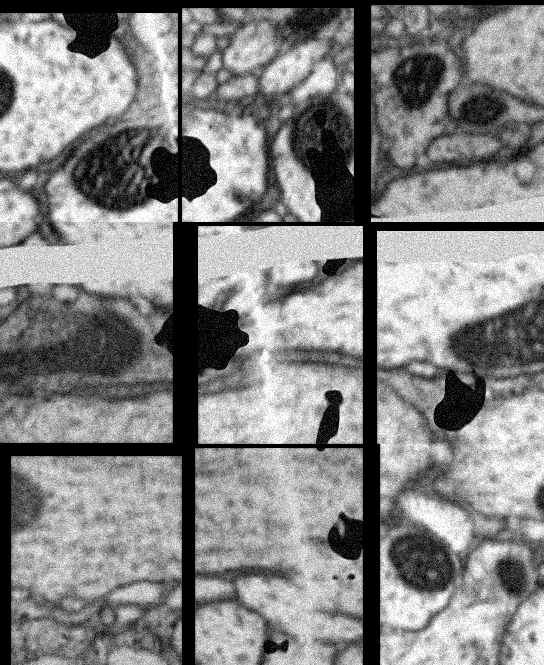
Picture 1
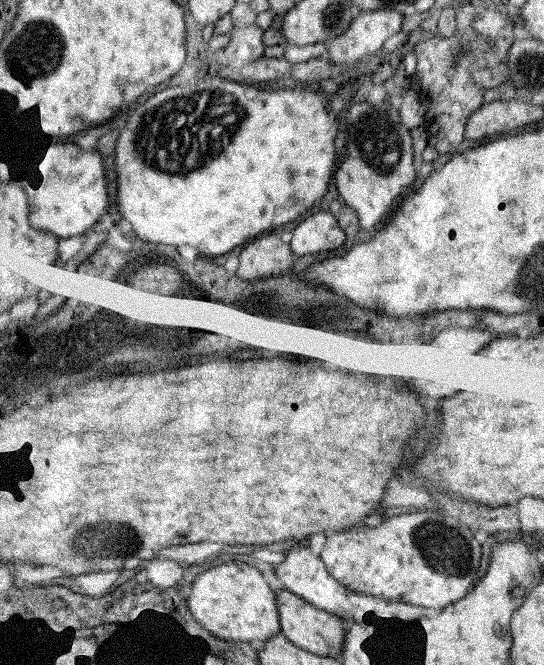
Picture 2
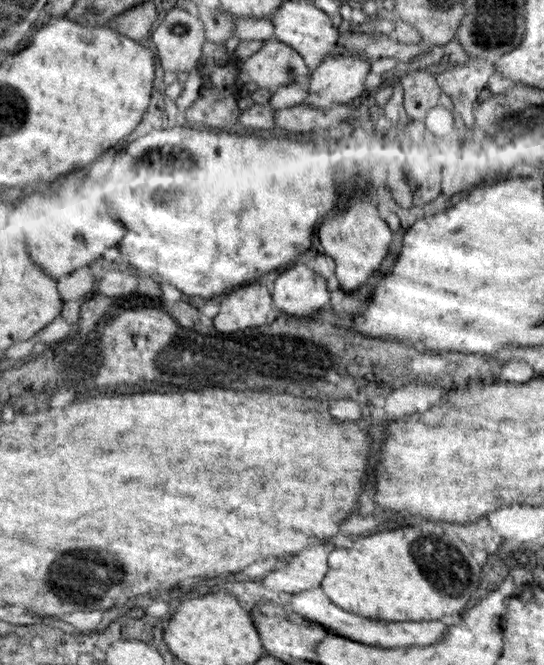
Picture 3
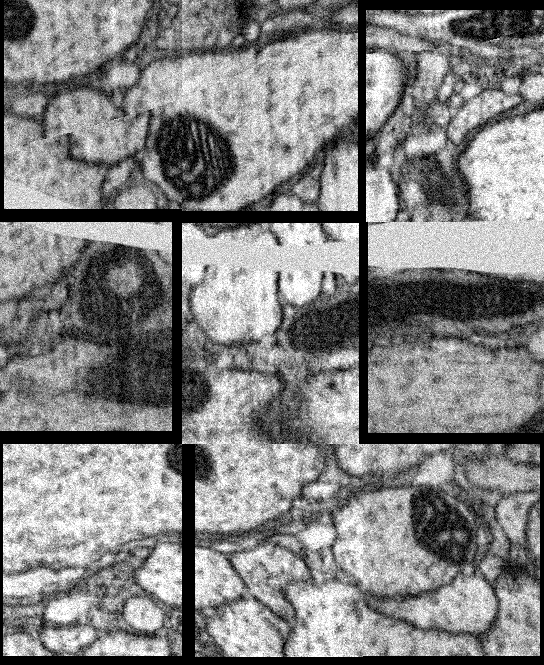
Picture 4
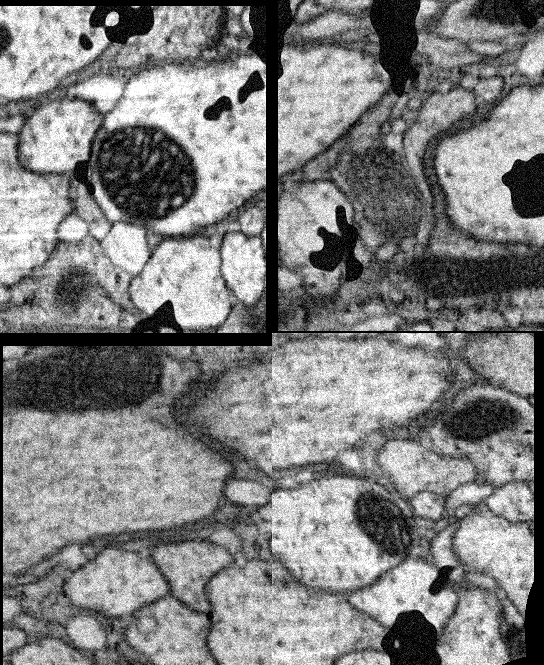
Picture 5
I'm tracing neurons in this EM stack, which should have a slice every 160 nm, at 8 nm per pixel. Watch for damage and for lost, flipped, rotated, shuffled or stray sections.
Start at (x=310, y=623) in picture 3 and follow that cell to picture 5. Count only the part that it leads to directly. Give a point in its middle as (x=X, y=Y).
(x=188, y=567)

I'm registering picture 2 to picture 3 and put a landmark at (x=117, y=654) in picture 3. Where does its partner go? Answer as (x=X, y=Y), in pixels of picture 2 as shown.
(x=118, y=617)

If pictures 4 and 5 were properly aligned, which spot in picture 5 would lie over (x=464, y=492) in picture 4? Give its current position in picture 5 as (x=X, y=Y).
(x=411, y=484)

